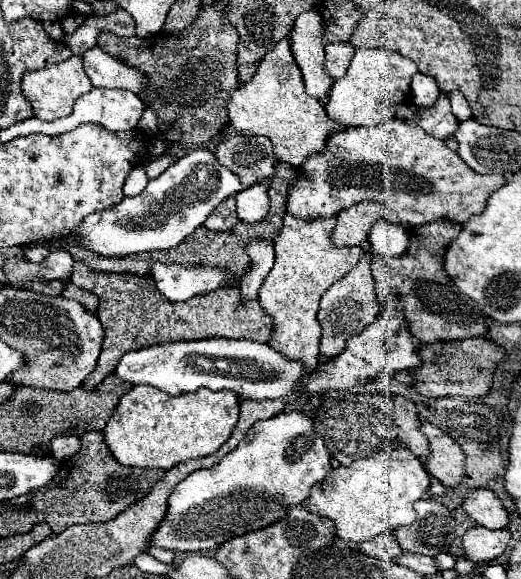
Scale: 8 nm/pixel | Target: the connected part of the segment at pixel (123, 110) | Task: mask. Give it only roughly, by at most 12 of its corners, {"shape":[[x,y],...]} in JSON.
{"shape":[[91,89],[69,117],[19,123],[19,137],[61,135],[83,123],[135,129],[143,101],[123,89]]}

